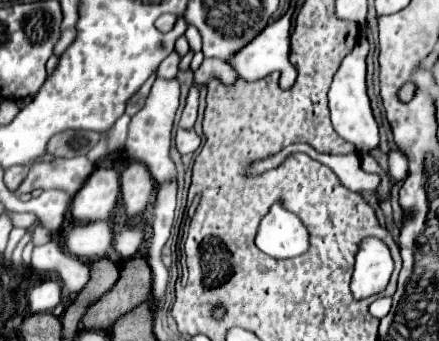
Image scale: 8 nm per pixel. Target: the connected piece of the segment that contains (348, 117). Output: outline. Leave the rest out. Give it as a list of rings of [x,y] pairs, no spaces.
[[[361,34],[355,48],[341,60],[339,70],[335,72],[333,84],[328,92],[330,119],[333,122],[335,132],[341,138],[345,138],[347,142],[355,144],[361,154],[371,152],[373,148],[379,146],[379,128],[373,118],[369,98],[367,98],[367,88],[365,88],[365,56],[368,55],[369,49],[367,38]]]

